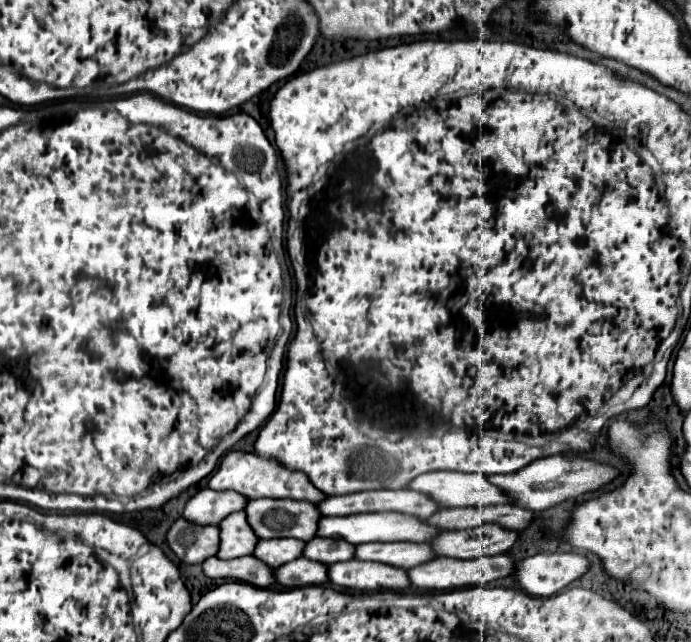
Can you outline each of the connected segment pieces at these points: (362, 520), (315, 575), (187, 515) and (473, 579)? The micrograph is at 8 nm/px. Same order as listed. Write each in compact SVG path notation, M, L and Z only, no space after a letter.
M373 512L373 514L355 514L355 516L335 516L335 518L321 518L315 536L319 538L341 538L349 544L363 544L363 542L423 542L427 536L435 536L435 528L423 528L423 520L415 520L415 516L403 516L393 512Z
M291 560L273 570L275 582L283 588L297 588L297 586L321 586L327 582L327 566L315 564L313 560Z
M203 488L187 500L183 518L199 526L217 524L219 520L223 520L223 516L243 510L243 504L247 504L247 500L243 500L243 496L237 496L237 492L215 492L211 488Z
M507 554L491 556L491 558L473 558L473 560L429 560L423 564L417 564L407 570L409 582L413 588L421 590L453 590L453 588L465 588L465 586L481 586L489 584L493 580L505 578L511 574L513 560Z

